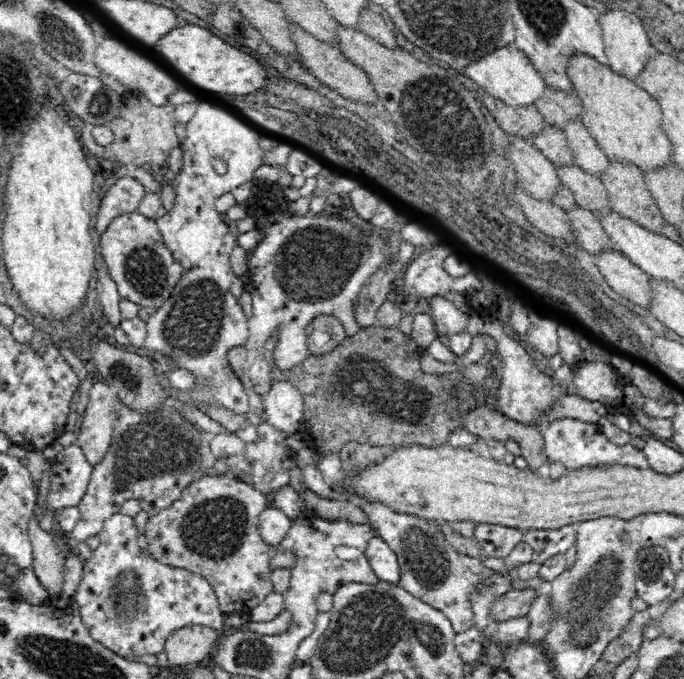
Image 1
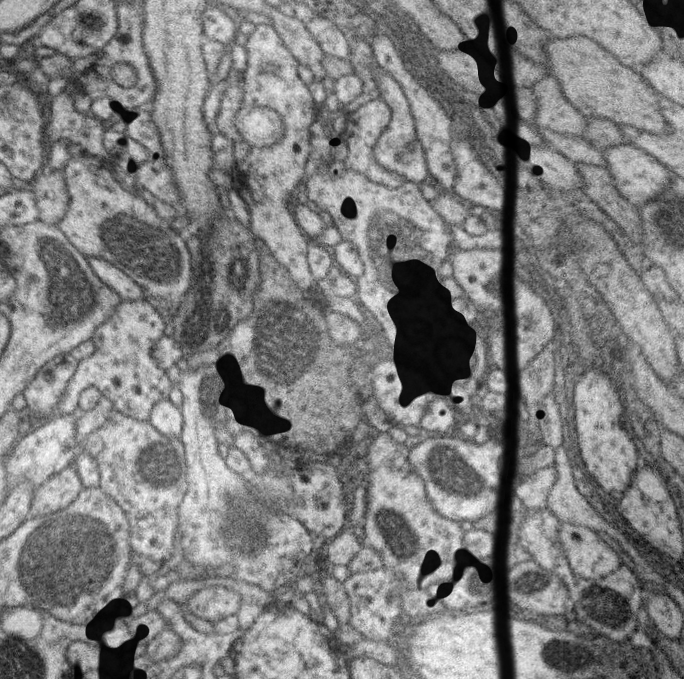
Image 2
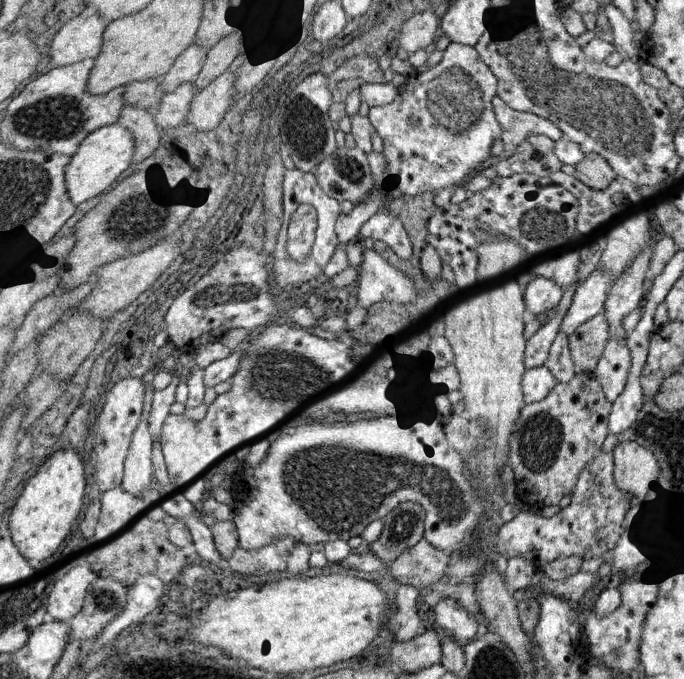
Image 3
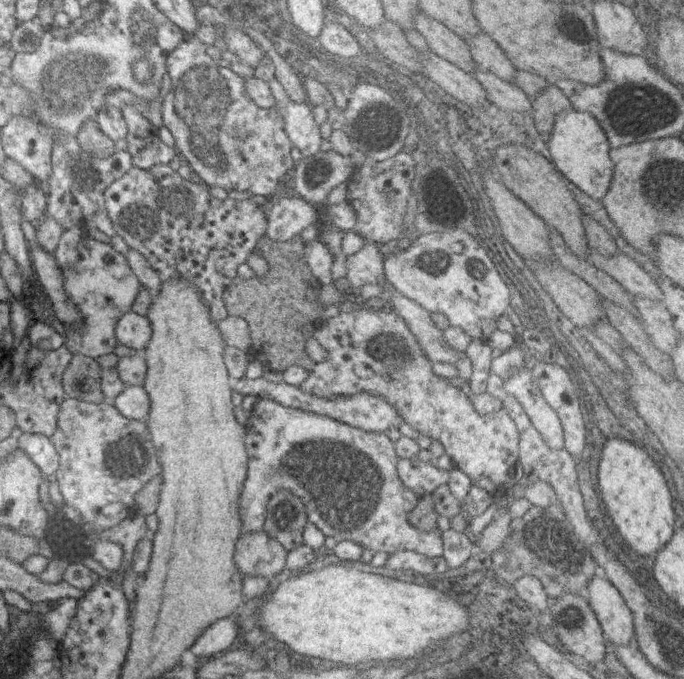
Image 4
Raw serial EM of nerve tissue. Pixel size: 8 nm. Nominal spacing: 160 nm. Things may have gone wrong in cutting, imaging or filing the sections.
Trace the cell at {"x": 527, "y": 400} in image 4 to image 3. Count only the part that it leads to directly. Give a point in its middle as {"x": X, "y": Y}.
{"x": 137, "y": 470}

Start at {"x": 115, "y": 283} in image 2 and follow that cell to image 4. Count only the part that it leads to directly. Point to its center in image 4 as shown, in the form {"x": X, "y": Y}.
{"x": 134, "y": 331}

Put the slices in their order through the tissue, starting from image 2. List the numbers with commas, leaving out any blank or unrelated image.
2, 1, 3, 4

